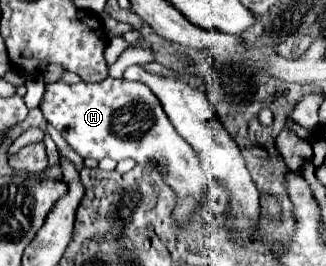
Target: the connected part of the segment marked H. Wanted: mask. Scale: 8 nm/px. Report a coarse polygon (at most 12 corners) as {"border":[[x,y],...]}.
{"border":[[51,82],[39,108],[81,158],[155,164],[189,224],[209,180],[149,86]]}

